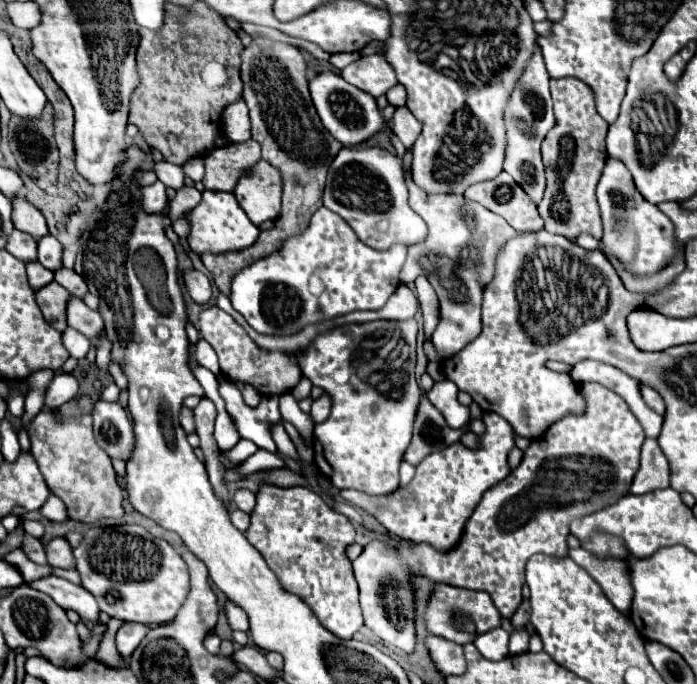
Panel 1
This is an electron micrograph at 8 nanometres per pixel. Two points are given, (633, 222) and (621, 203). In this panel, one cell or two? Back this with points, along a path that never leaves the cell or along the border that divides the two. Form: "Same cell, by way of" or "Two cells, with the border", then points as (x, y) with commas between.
Same cell, by way of (629, 210)

